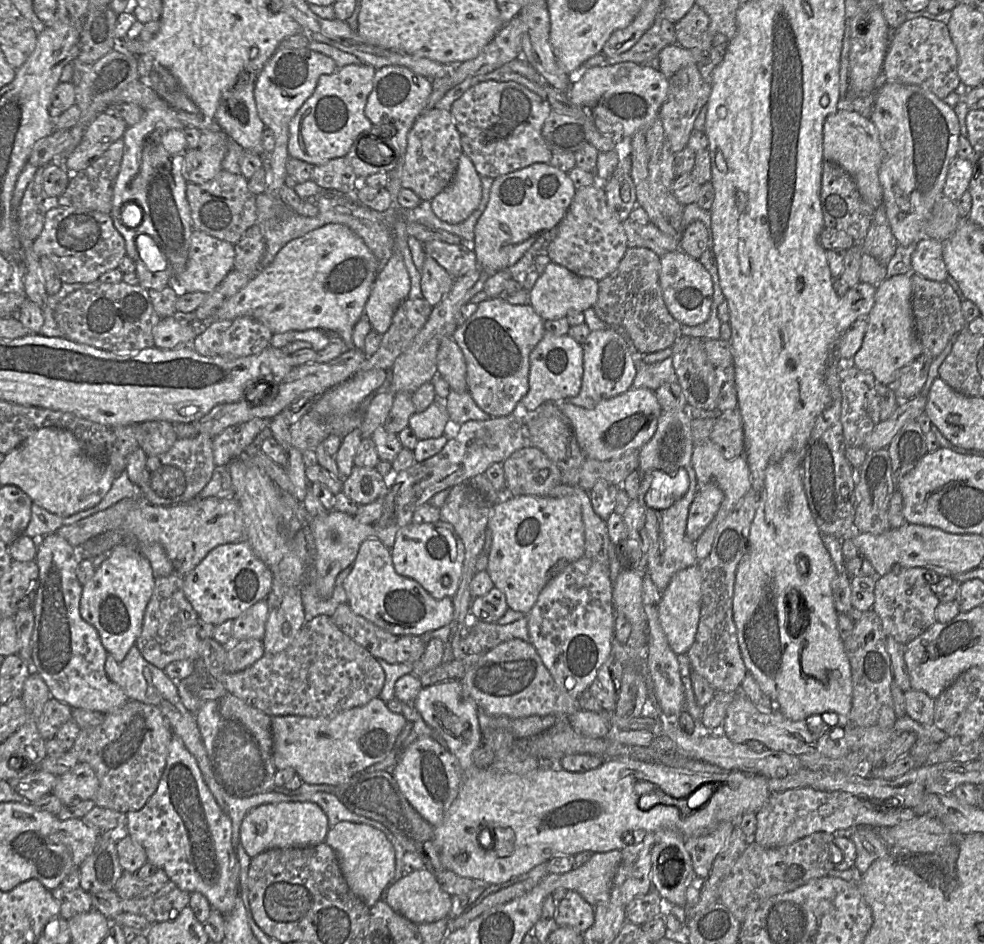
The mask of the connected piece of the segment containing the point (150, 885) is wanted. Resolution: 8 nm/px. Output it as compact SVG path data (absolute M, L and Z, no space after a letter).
M157 869L151 877L145 879L140 879L136 874L123 871L114 891L121 900L123 912L143 916L151 924L174 918L189 905L190 899L190 893L181 890L162 869Z

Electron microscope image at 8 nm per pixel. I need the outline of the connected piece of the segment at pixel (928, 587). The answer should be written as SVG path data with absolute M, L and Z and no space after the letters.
M922 567L894 569L876 577L872 609L879 616L886 637L906 645L937 621L935 610L940 601L934 585L939 583L940 578L932 569Z

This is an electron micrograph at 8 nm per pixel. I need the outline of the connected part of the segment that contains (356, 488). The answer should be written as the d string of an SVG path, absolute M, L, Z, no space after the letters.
M353 466L341 492L358 505L366 505L385 494L388 480L376 468Z

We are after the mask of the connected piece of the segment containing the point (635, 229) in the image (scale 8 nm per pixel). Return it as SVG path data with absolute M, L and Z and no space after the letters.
M627 218L623 222L627 236L627 247L650 249L659 257L679 249L680 239L661 232L654 224L640 225Z

